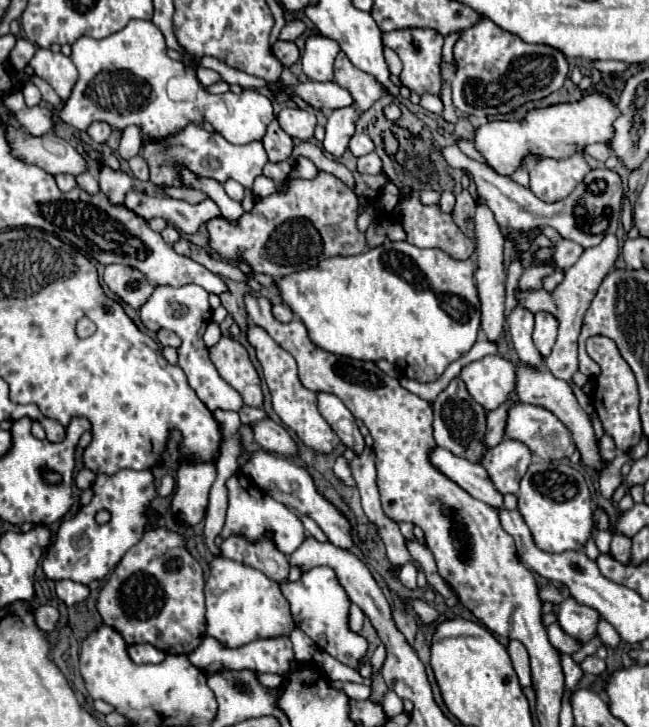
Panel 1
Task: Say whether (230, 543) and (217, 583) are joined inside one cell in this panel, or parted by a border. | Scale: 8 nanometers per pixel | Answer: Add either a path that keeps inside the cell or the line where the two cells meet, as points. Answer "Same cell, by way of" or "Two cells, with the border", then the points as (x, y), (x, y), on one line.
Two cells, with the border (220, 556), (228, 557), (230, 560), (249, 565), (250, 568), (258, 569), (258, 572), (264, 573), (270, 580), (280, 584)

